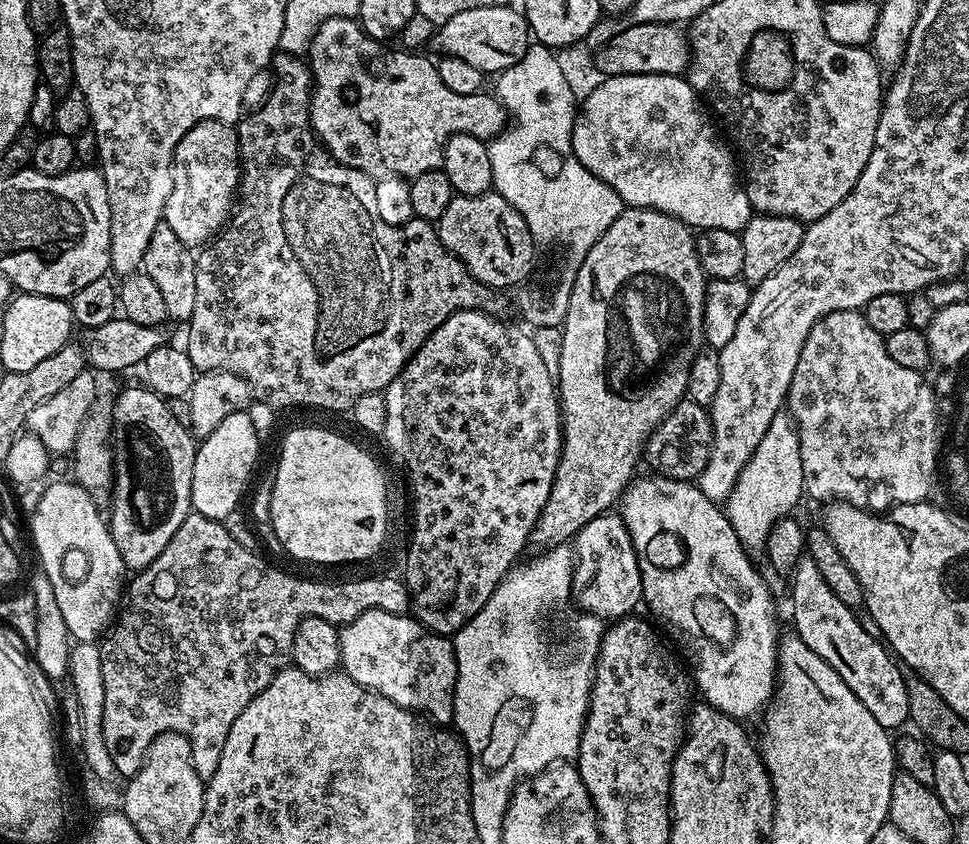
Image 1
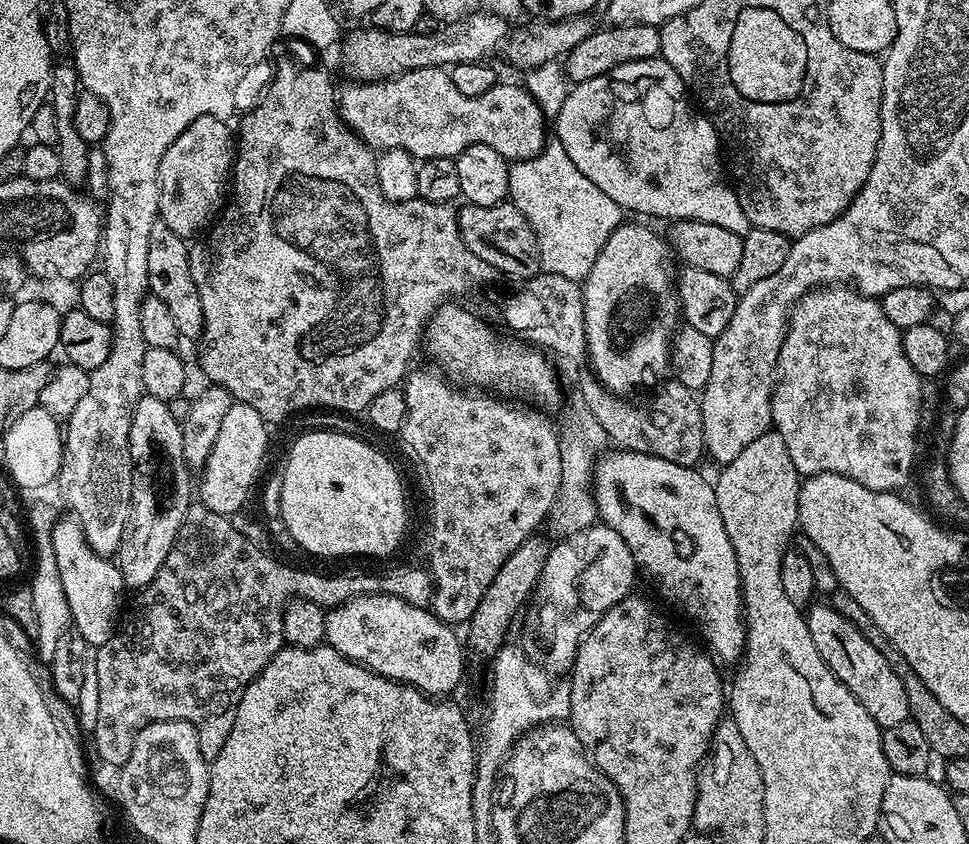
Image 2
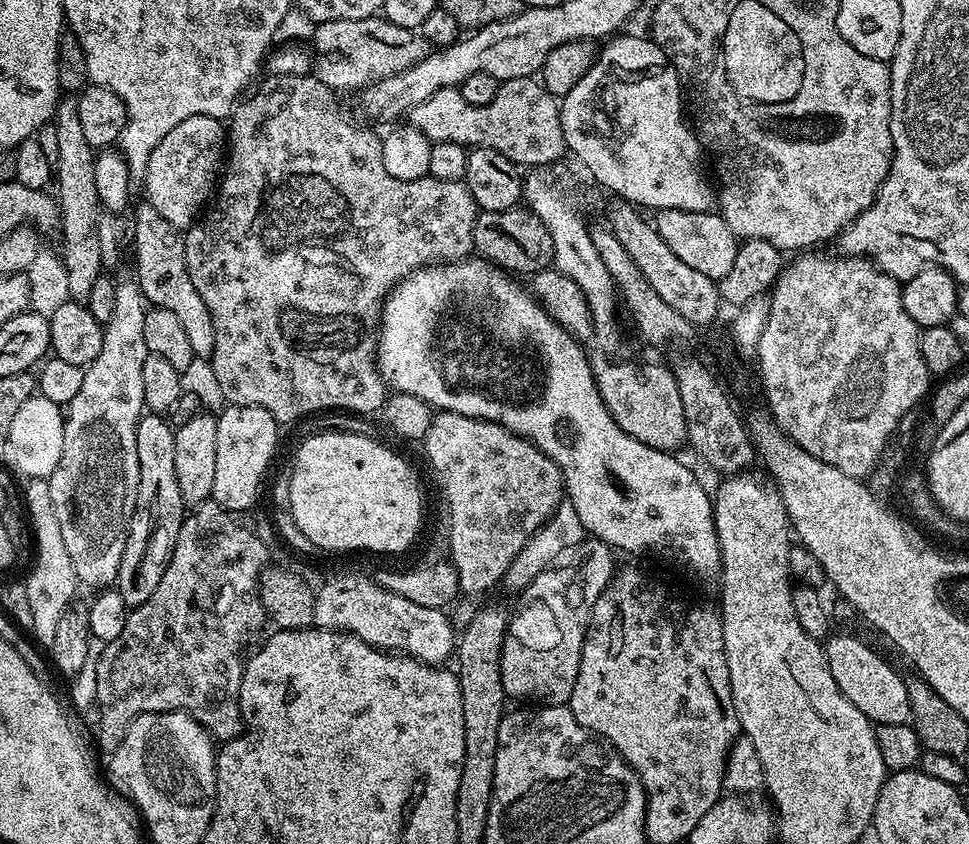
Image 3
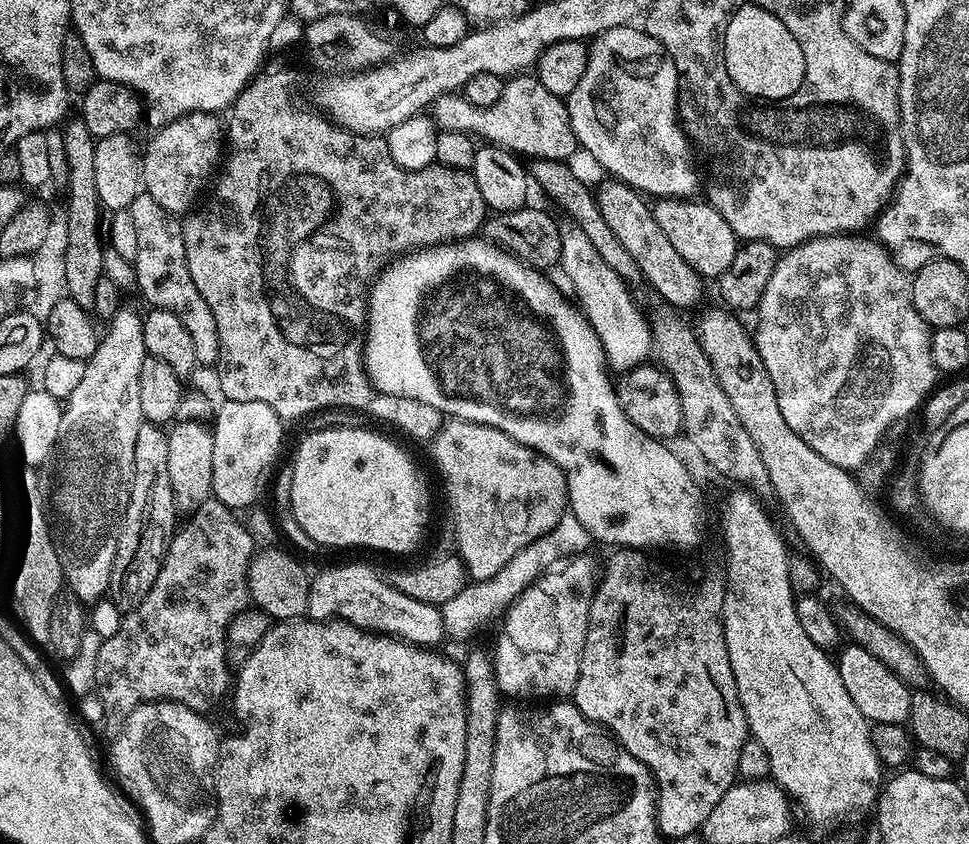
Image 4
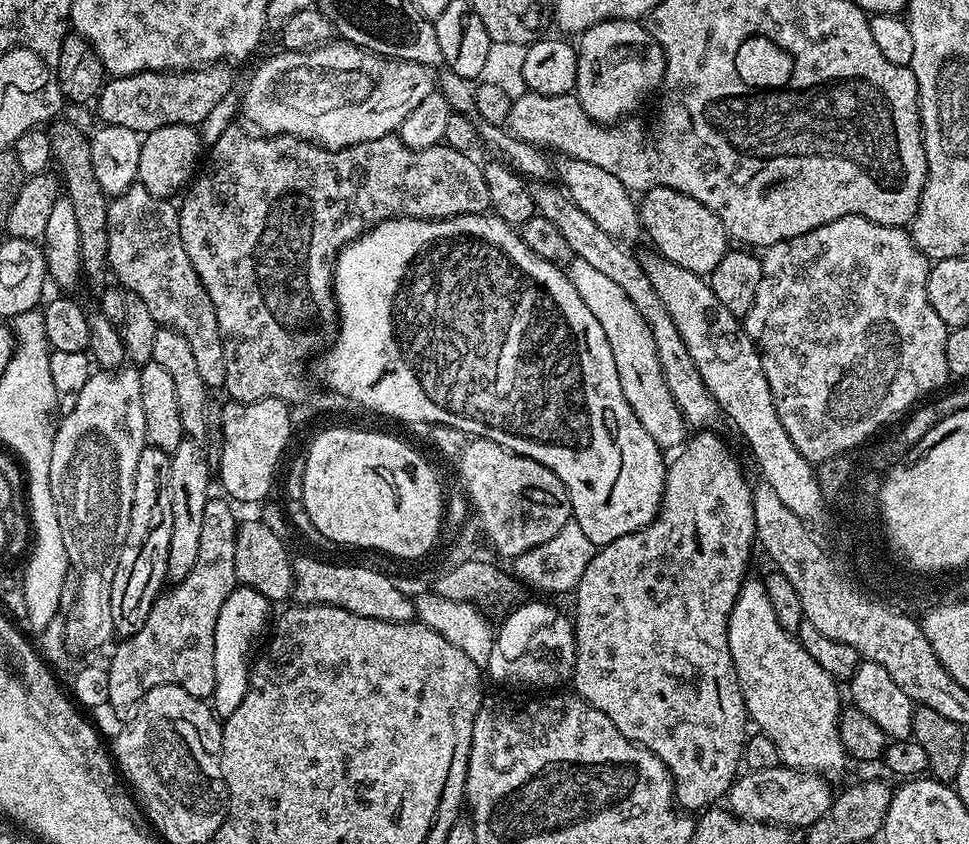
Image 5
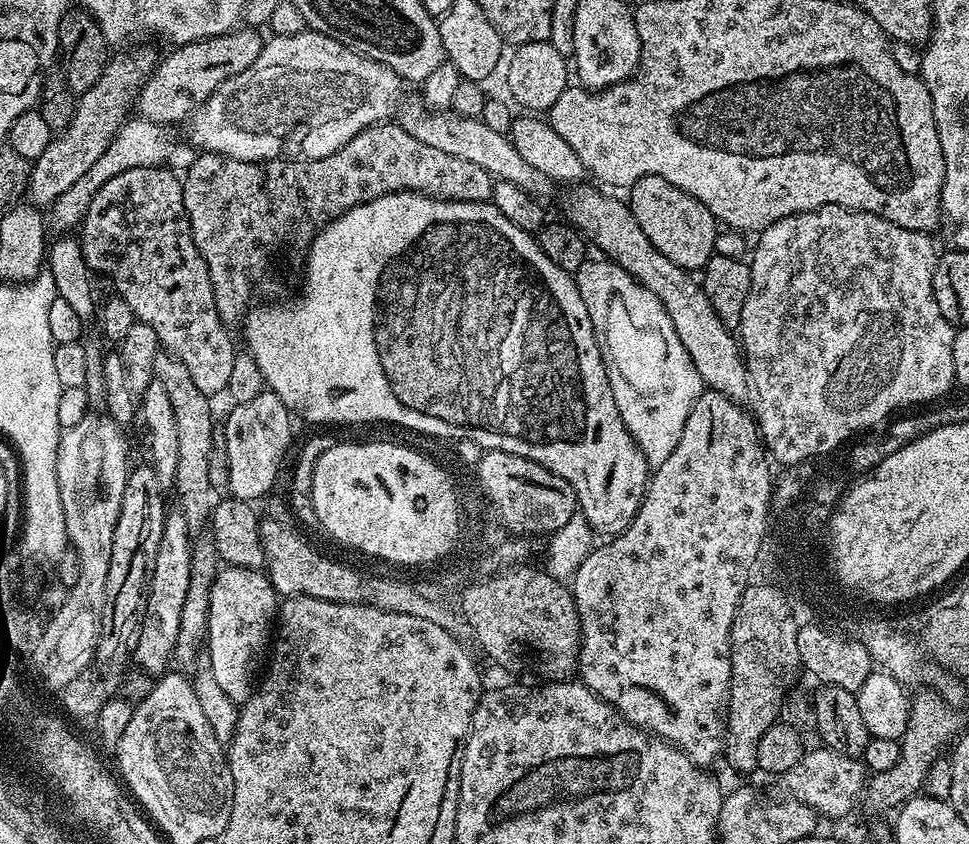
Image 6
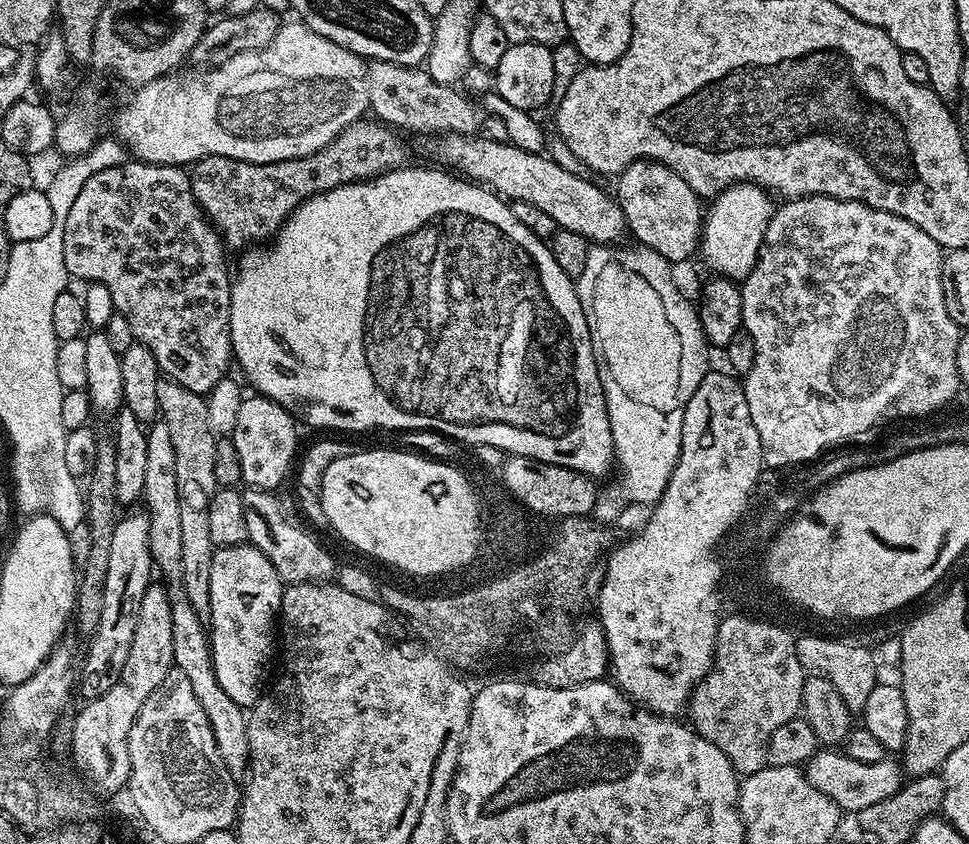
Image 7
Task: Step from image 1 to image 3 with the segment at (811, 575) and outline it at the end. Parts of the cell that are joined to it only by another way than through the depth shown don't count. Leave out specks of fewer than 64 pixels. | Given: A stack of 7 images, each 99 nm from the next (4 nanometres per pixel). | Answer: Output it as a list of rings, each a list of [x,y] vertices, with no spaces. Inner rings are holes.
[[[840,634],[844,636],[827,637],[823,645],[824,657],[828,659],[830,674],[834,674],[834,682],[838,682],[838,690],[862,710],[867,720],[873,725],[882,724],[907,724],[909,723],[912,711],[906,694],[904,676],[896,673],[874,649],[868,644],[863,644],[852,634]]]

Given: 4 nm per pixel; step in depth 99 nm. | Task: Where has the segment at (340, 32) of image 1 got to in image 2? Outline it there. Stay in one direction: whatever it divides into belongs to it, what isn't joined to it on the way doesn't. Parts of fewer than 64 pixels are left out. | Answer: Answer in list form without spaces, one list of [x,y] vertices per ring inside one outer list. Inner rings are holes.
[[[423,68],[422,70],[414,70],[413,72],[403,72],[401,76],[389,76],[386,80],[377,80],[375,82],[348,82],[345,88],[341,87],[338,92],[338,107],[340,116],[344,119],[345,124],[373,150],[385,150],[387,148],[401,148],[416,157],[417,161],[429,160],[437,156],[438,158],[453,158],[459,156],[462,150],[466,150],[472,144],[481,144],[482,146],[490,146],[494,150],[498,150],[498,154],[502,154],[505,160],[515,162],[518,160],[529,160],[534,158],[545,144],[550,140],[550,124],[546,121],[546,113],[540,108],[540,104],[536,99],[528,93],[527,87],[516,84],[504,84],[498,82],[490,90],[486,90],[486,94],[478,94],[478,98],[466,98],[466,94],[461,94],[454,86],[454,82],[450,82],[448,72],[444,68]]]

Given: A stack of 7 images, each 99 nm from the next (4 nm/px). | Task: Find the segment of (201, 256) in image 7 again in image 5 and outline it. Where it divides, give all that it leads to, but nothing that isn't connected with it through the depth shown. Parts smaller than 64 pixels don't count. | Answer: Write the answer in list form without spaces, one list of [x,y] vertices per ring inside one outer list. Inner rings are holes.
[[[135,182],[124,193],[113,195],[108,205],[108,267],[117,276],[119,287],[133,292],[144,302],[157,325],[173,328],[194,350],[198,374],[209,390],[223,389],[226,378],[226,354],[218,330],[218,318],[182,246],[180,214],[171,199],[150,194]]]

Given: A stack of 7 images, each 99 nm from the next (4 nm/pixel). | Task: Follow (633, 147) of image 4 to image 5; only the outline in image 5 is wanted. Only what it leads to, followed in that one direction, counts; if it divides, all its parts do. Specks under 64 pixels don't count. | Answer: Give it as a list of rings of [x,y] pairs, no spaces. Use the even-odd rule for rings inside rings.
[[[607,20],[606,22],[598,22],[594,26],[590,26],[579,37],[578,51],[576,53],[576,86],[574,95],[580,99],[582,110],[586,110],[586,114],[591,120],[605,126],[611,126],[627,117],[648,95],[655,93],[660,85],[664,83],[664,52],[658,46],[658,42],[652,35],[649,34],[647,27],[643,23],[634,20]]]

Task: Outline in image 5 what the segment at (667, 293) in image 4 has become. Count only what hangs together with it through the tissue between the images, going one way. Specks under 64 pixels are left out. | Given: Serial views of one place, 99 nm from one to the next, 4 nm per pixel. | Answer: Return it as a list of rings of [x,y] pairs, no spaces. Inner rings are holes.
[[[557,155],[554,160],[554,176],[568,197],[578,206],[578,210],[590,214],[590,218],[594,218],[594,223],[606,230],[606,234],[621,242],[641,239],[642,227],[637,201],[633,193],[622,186],[618,178],[614,178],[614,174],[602,170],[602,166],[594,166],[594,162],[582,162],[573,156]]]

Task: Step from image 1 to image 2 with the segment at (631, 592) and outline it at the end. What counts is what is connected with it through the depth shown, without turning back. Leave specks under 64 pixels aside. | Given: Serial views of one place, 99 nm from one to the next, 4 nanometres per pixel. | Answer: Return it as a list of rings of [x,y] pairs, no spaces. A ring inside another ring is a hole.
[[[597,522],[586,530],[578,530],[578,534],[557,539],[548,549],[546,566],[540,575],[539,585],[534,593],[535,599],[540,599],[536,608],[536,636],[544,643],[540,652],[540,664],[552,676],[571,673],[572,664],[576,661],[576,652],[580,649],[580,642],[588,635],[588,631],[622,598],[626,598],[632,591],[632,583],[636,580],[638,565],[632,556],[630,546],[622,542],[622,534],[614,530],[609,524]]]

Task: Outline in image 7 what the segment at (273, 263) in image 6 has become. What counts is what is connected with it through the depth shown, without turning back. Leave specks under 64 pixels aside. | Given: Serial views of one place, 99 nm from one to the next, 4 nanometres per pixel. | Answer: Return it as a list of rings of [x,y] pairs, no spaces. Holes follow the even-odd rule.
[[[375,119],[356,120],[331,144],[309,156],[255,164],[225,156],[204,156],[191,165],[192,189],[200,209],[211,220],[229,249],[247,249],[275,237],[304,200],[343,184],[372,180],[393,168],[405,167],[408,148],[389,125]]]

